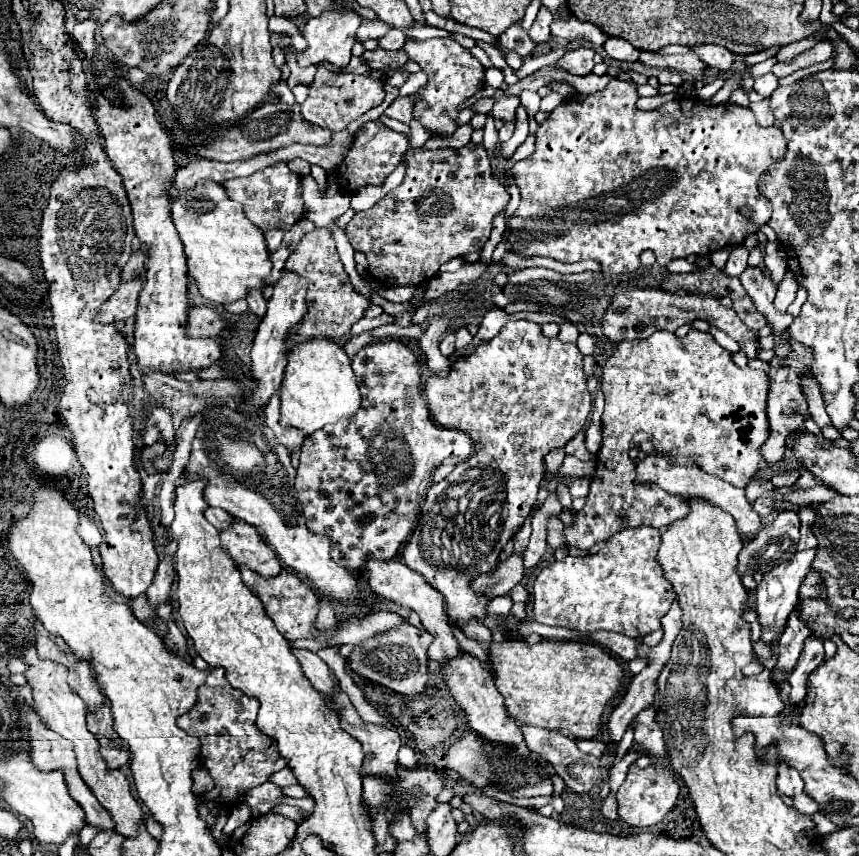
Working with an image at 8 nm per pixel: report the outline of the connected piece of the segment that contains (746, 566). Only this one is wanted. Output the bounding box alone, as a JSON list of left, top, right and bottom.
[738,511,800,575]

